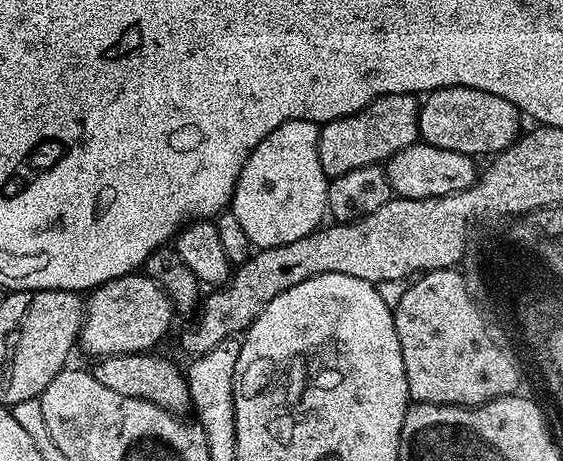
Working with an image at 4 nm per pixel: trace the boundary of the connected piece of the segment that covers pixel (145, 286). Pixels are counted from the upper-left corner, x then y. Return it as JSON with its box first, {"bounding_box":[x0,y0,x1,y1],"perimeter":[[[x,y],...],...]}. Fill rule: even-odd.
{"bounding_box":[79,272,176,358],"perimeter":[[[135,272],[92,290],[84,314],[86,319],[79,334],[79,347],[92,358],[99,358],[153,351],[154,345],[165,336],[170,321],[176,318],[176,307],[154,279]]]}

